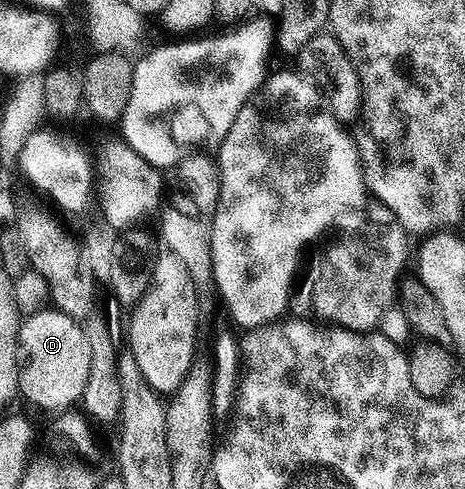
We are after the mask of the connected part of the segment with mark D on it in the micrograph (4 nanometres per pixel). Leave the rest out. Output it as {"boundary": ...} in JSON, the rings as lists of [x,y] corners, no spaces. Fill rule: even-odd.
{"boundary":[[[54,309],[26,316],[19,325],[19,395],[43,411],[63,413],[80,402],[89,381],[91,350],[84,324]]]}

